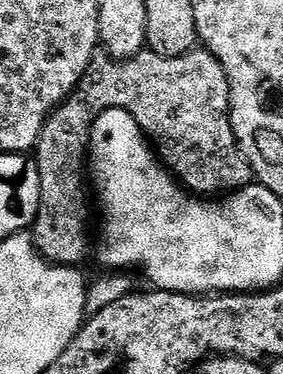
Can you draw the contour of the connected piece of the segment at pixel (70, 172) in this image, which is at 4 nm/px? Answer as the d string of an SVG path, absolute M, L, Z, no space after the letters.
M145 49L134 58L123 61L117 61L107 53L93 55L92 63L75 91L44 122L40 140L34 148L40 174L40 208L30 234L40 256L62 267L76 267L88 255L88 199L84 196L86 171L83 166L72 167L72 155L83 156L87 152L92 125L103 111L122 109L130 113L144 130L164 166L189 192L200 197L216 197L249 186L254 179L252 166L236 143L232 118L228 115L231 92L222 65L206 49L193 49L182 57L158 57L158 53Z

